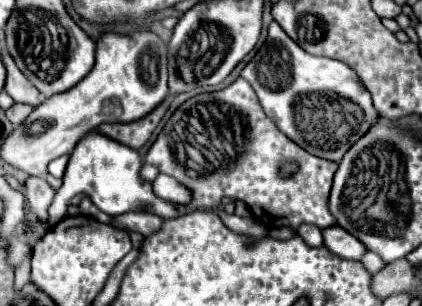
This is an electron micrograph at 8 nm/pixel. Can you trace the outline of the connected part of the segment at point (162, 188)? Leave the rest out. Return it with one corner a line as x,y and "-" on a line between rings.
160,173
154,179
154,191
156,191
156,195
160,195
162,199
168,199
168,202
171,203
186,205
192,201
192,191
170,175

